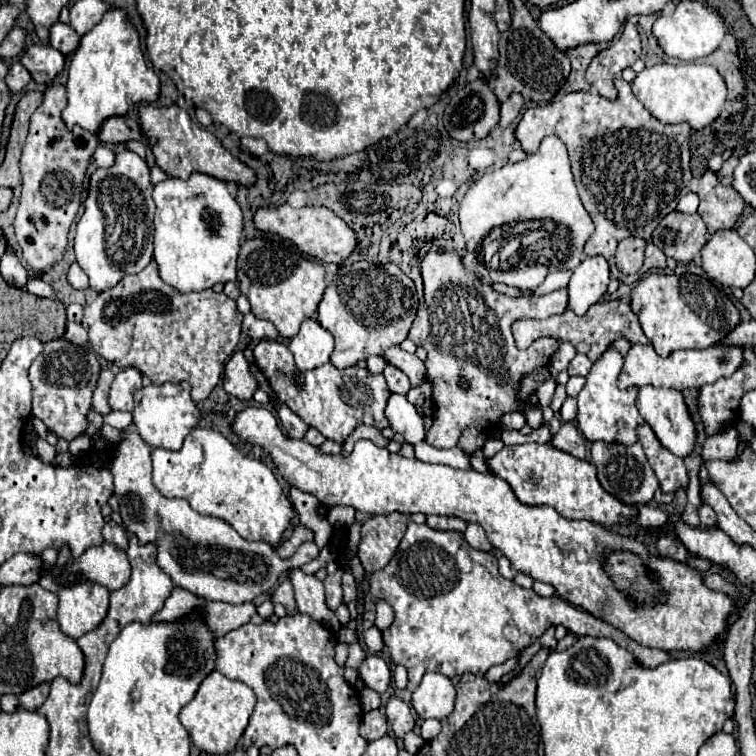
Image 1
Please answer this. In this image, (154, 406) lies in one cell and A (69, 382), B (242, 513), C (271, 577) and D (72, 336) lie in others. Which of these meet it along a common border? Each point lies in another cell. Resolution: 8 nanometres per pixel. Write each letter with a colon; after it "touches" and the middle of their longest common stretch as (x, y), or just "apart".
A: apart
B: touches (180, 447)
C: touches (141, 438)
D: apart

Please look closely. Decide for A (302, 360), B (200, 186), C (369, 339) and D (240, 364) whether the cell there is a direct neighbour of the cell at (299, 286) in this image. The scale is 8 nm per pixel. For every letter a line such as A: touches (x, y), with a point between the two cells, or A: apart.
A: touches (299, 328)
B: touches (236, 260)
C: touches (319, 302)
D: apart

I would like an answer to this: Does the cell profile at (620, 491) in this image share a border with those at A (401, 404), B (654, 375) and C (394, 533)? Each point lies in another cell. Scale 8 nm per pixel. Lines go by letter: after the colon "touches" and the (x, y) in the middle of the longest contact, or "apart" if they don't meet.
A: apart
B: apart
C: apart

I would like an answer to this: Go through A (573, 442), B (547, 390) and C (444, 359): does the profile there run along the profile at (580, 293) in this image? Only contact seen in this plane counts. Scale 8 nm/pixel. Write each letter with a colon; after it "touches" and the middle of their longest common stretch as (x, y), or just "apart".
A: apart
B: apart
C: touches (567, 297)

